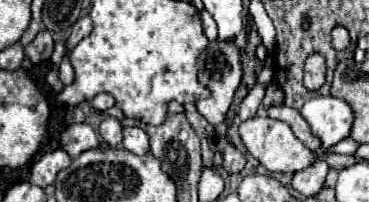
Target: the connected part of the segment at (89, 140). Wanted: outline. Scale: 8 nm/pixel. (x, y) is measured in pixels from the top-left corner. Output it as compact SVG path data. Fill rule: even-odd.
M86 122L82 124L70 124L62 136L60 136L60 146L72 156L76 158L78 154L82 154L84 150L90 150L90 148L96 148L100 146L100 140L94 132L94 128Z

